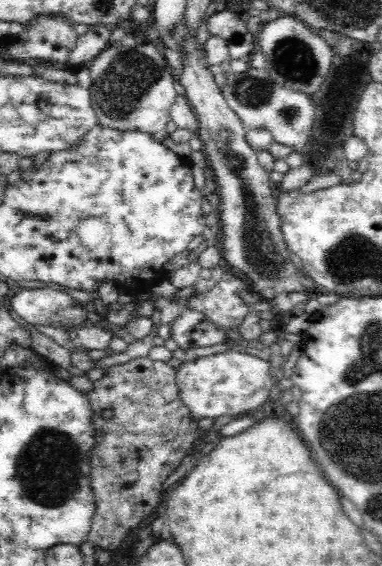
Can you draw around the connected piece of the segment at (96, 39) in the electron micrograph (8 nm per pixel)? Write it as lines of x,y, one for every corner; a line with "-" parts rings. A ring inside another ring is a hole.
105,25
89,26
86,33
77,37
76,47
68,55
66,68
76,70
87,66
104,48
110,47
110,33
111,28

